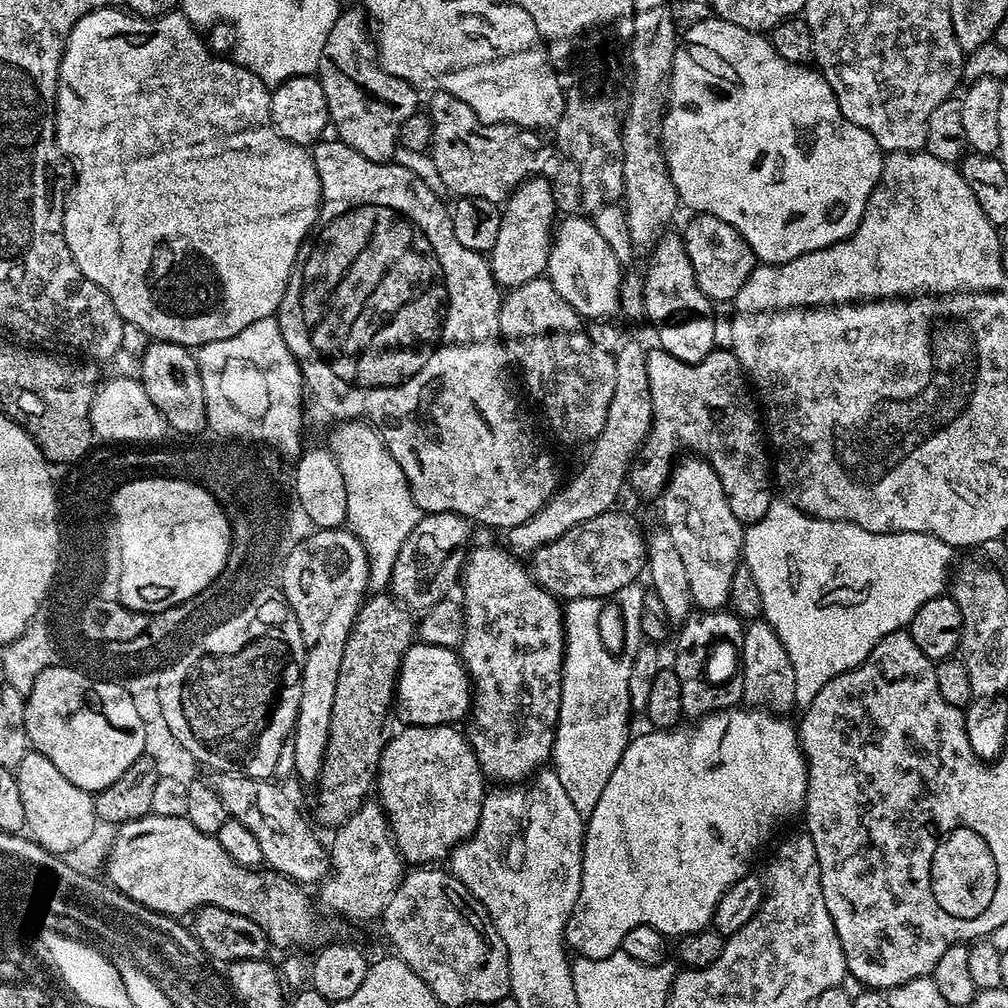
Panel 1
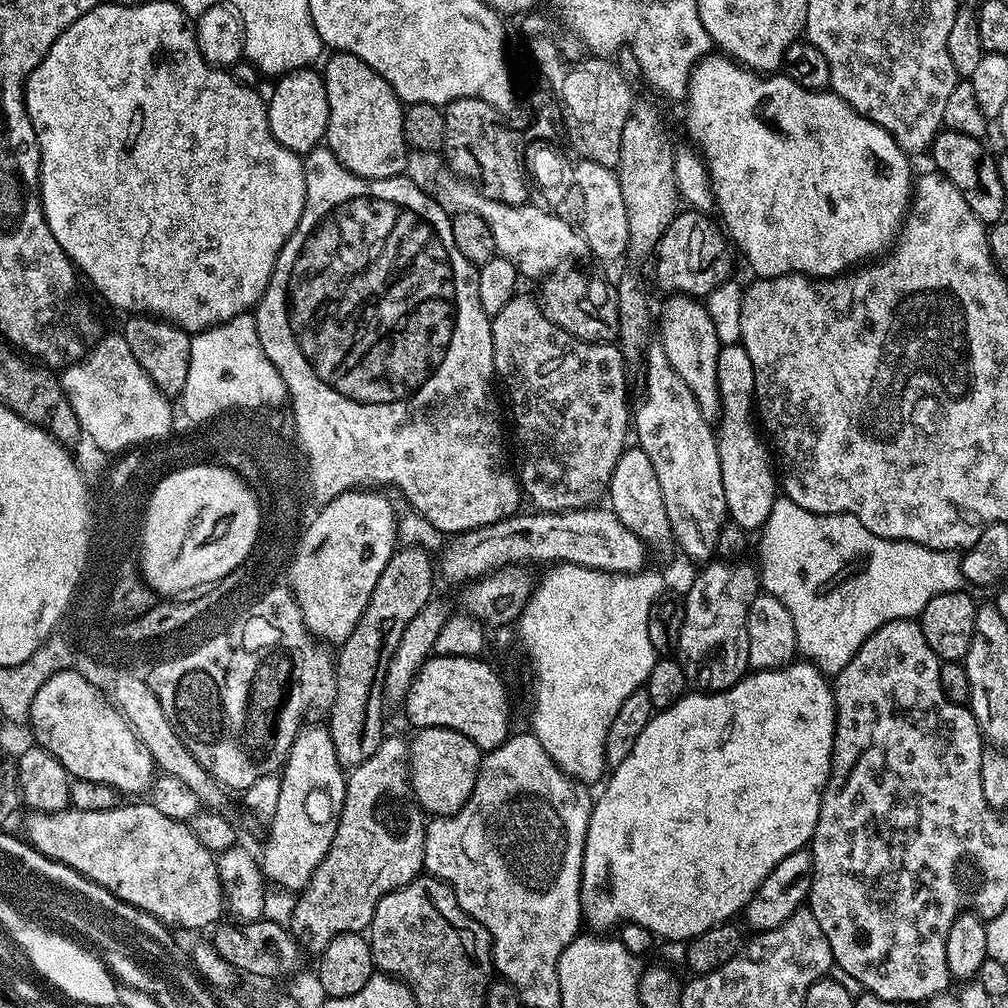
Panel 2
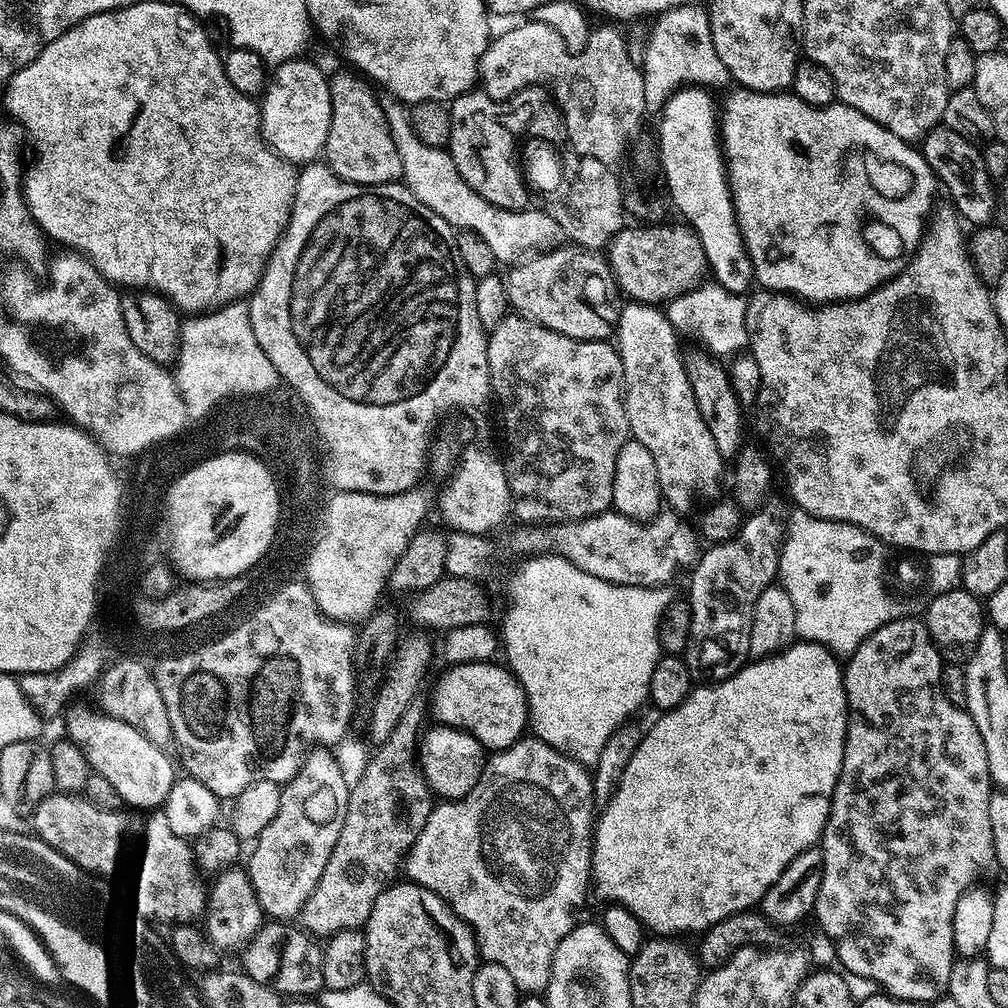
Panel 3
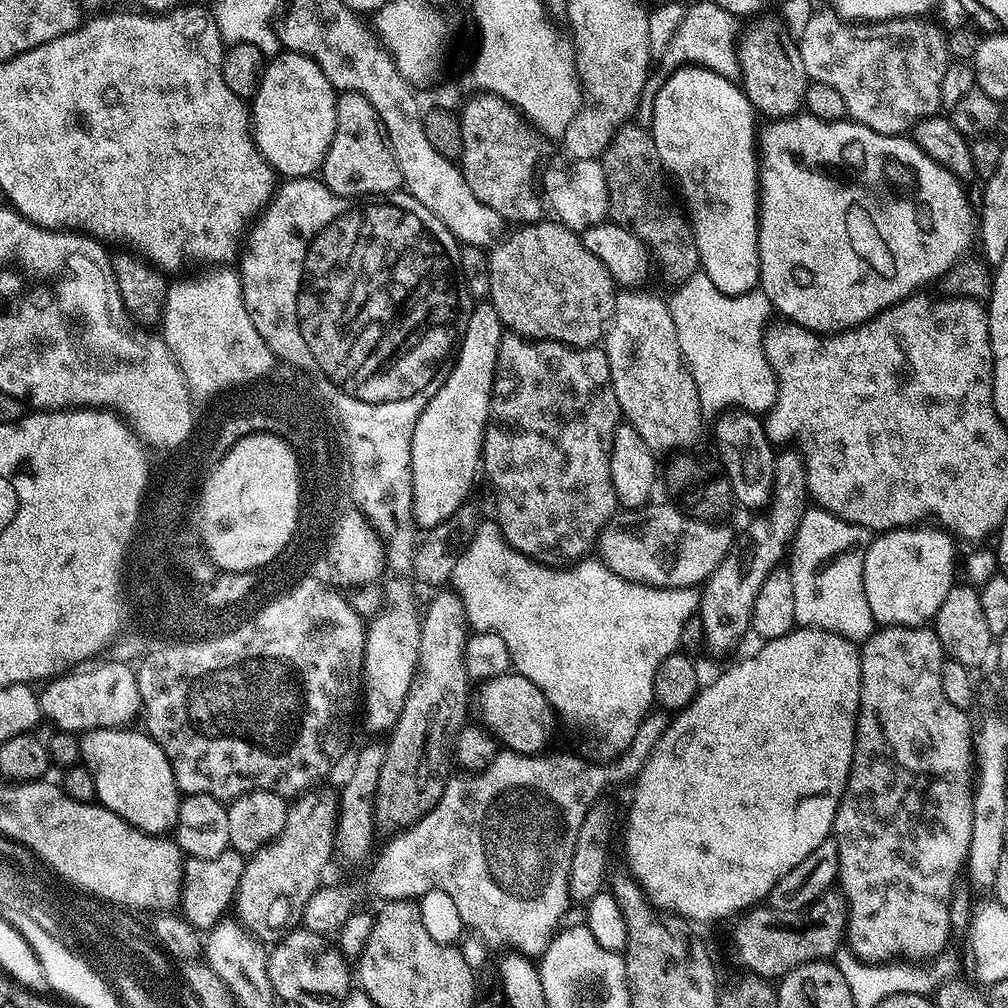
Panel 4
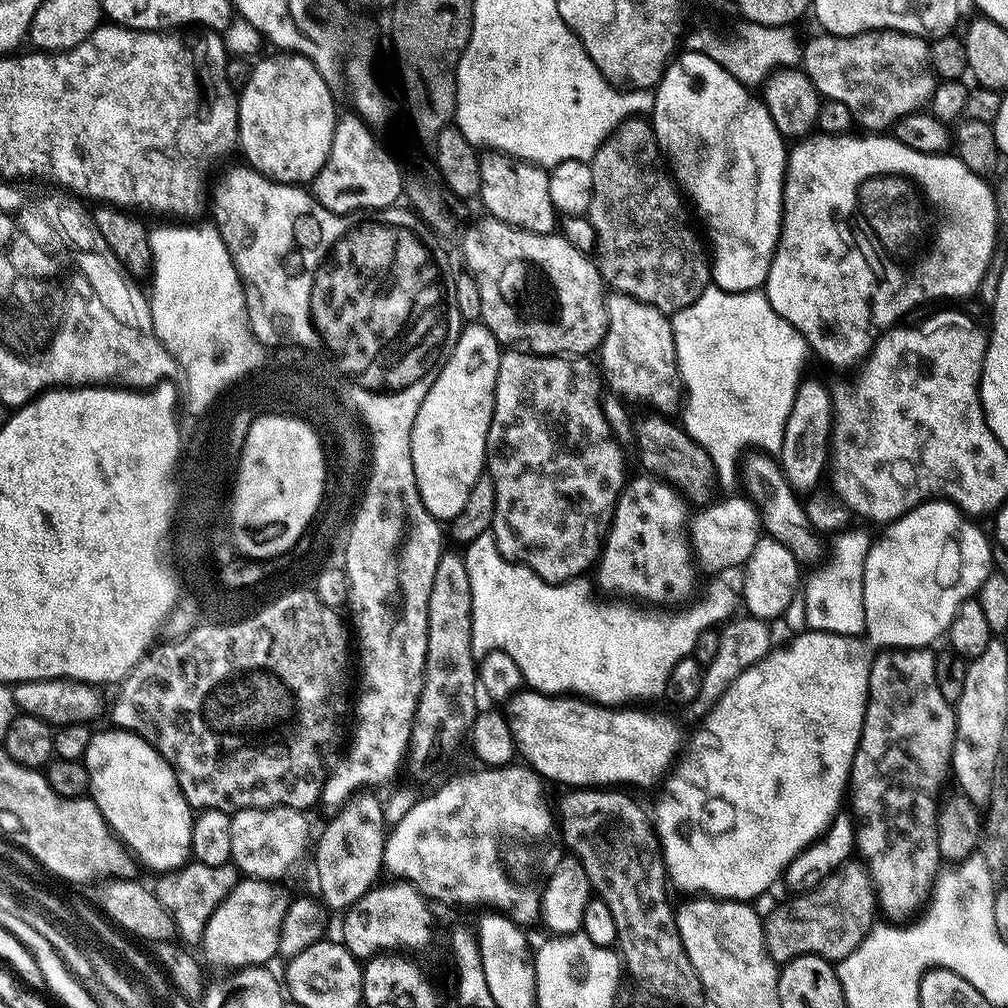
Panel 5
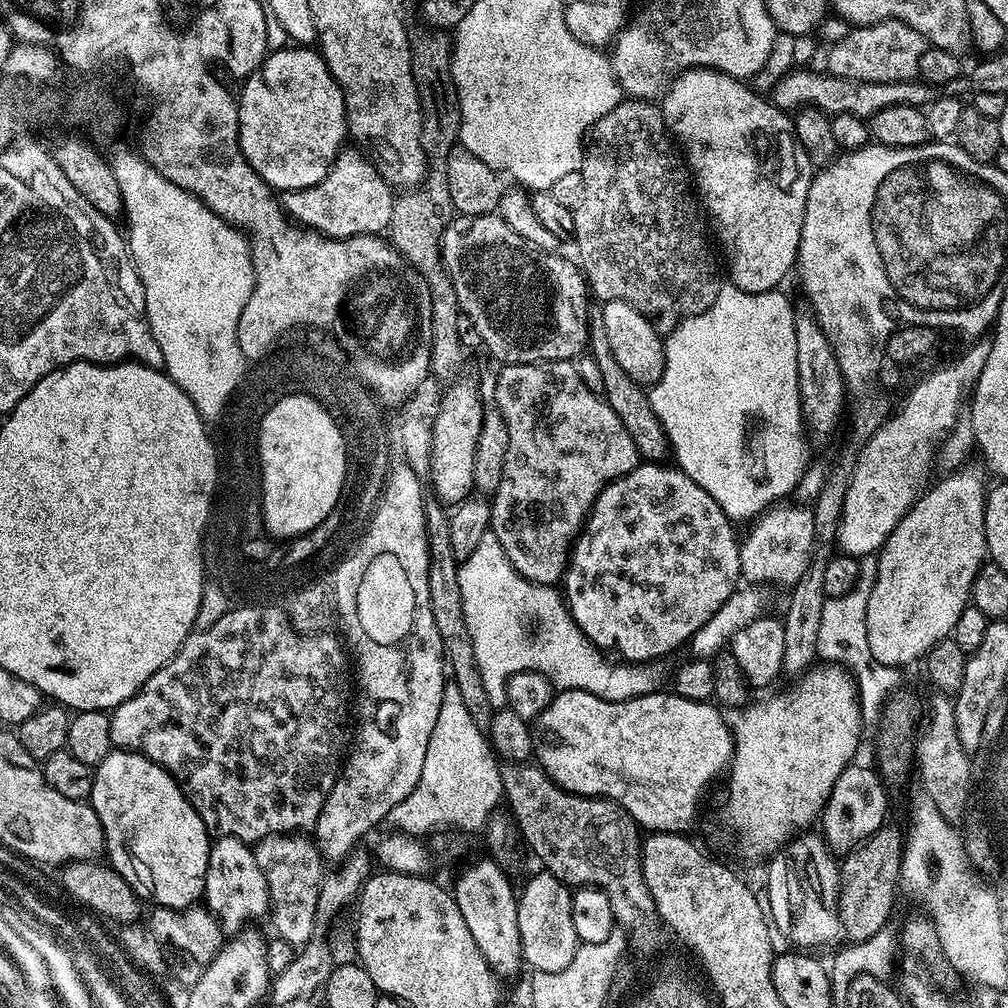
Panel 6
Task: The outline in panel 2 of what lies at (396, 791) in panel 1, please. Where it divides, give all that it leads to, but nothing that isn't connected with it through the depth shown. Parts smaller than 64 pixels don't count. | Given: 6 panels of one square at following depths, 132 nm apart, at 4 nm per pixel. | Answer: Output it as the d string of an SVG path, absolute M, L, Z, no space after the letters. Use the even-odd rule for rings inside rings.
M421 728L415 733L416 737L411 737L410 751L408 754L408 762L410 765L410 783L412 786L412 794L417 804L425 813L431 814L433 817L452 816L458 810L462 810L462 806L470 798L470 794L476 785L476 779L480 777L480 762L482 759L482 750L474 742L470 742L470 738L466 738L466 734L458 734L449 728Z

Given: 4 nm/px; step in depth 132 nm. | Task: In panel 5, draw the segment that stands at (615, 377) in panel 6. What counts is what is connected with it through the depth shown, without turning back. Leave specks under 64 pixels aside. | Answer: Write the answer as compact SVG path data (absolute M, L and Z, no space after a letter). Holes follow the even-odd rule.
M648 414L635 421L634 445L636 444L636 456L645 473L664 480L671 484L677 492L693 505L704 506L713 499L712 487L717 487L718 481L712 467L710 454L698 442L689 438L687 432L679 423L676 424L664 414Z

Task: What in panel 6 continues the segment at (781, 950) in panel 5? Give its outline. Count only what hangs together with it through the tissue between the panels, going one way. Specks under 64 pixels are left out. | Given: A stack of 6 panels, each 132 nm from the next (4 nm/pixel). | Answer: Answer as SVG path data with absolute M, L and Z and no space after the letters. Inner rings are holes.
M885 826L867 840L855 845L843 857L840 864L840 926L843 935L849 936L851 943L862 943L874 934L889 927L888 918L892 914L900 883L900 861L903 858L905 841L902 832Z

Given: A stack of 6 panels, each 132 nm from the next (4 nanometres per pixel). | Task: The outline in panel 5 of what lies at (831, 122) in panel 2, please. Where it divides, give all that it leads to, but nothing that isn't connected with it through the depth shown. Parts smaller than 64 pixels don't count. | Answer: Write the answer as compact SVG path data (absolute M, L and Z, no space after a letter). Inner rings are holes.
M816 134L791 145L788 174L785 177L784 225L780 231L780 245L776 248L768 281L762 289L770 306L774 306L774 310L778 310L778 314L786 318L790 326L794 326L794 330L804 335L804 341L815 355L817 352L826 363L833 364L836 368L854 367L853 369L867 357L887 329L903 321L900 319L907 312L914 311L919 304L924 304L927 300L960 300L963 296L975 297L987 267L997 255L996 224L1001 223L997 212L997 193L992 193L991 186L987 184L989 181L985 177L974 174L974 170L967 168L955 154L922 154L918 150L910 150L910 146L902 146L902 142L888 134L864 134L864 137L856 135Z

